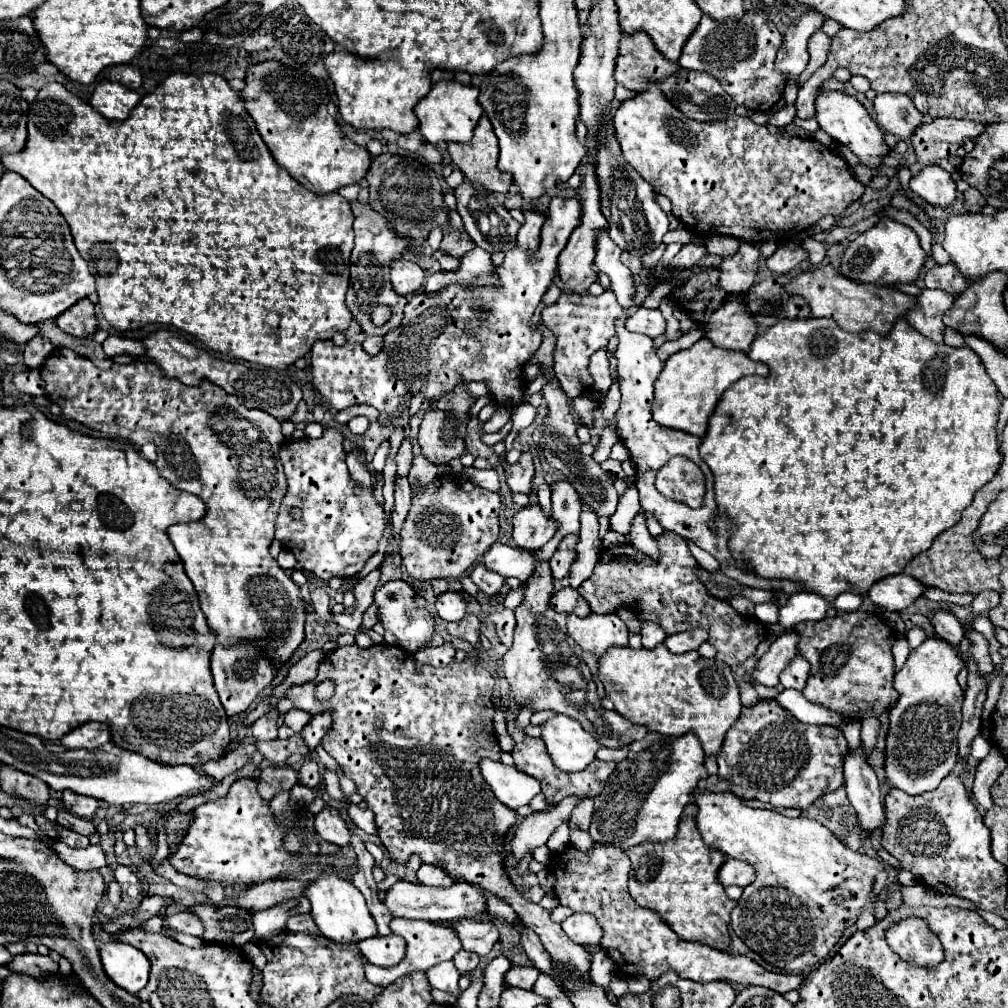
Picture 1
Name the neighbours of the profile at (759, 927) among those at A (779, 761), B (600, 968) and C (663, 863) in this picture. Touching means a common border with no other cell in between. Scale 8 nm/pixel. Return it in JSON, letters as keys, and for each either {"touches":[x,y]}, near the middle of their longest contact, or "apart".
{"A":{"touches":[737,795]},"B":"apart","C":{"touches":[701,835]}}

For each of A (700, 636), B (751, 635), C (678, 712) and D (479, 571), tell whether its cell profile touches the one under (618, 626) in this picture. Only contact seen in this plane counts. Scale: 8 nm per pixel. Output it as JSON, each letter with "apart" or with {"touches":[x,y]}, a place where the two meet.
{"A":"apart","B":{"touches":[602,613]},"C":{"touches":[611,647]},"D":"apart"}

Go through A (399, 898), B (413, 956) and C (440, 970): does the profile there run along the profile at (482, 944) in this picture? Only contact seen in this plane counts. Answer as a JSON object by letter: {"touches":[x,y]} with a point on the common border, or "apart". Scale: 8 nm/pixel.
{"A":{"touches":[455,919]},"B":{"touches":[454,931]},"C":"apart"}

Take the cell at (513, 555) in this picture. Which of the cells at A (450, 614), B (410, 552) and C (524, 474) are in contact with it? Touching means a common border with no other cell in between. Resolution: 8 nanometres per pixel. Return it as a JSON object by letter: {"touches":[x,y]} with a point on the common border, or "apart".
{"A":"apart","B":{"touches":[488,550]},"C":"apart"}

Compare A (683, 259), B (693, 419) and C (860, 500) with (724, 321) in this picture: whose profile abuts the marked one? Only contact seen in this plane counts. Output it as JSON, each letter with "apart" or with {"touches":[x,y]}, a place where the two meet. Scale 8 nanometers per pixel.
{"A":"apart","B":{"touches":[723,347]},"C":{"touches":[751,343]}}

